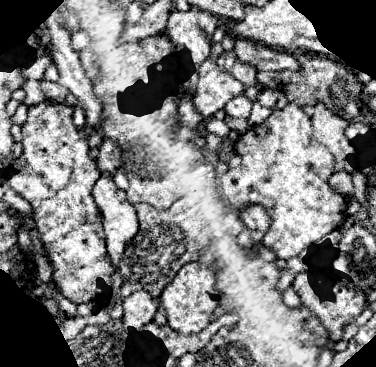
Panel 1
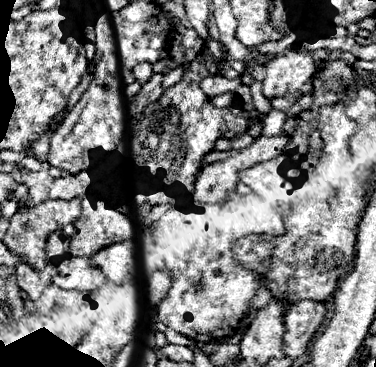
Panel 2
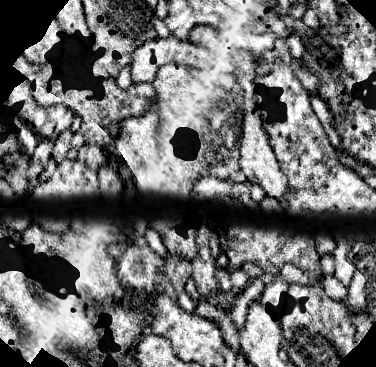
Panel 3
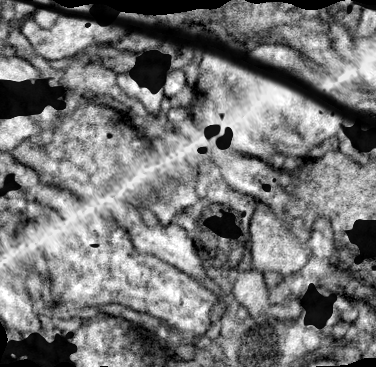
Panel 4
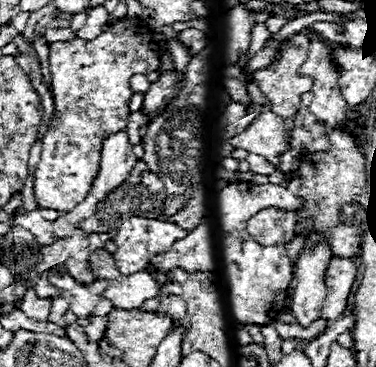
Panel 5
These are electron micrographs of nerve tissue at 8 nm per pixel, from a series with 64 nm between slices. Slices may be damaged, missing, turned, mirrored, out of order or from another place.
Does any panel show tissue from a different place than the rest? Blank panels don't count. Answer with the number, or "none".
none

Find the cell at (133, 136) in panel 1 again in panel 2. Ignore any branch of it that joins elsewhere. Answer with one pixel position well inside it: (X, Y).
(163, 145)

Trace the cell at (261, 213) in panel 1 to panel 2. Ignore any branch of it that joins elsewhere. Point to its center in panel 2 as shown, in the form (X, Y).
(158, 286)

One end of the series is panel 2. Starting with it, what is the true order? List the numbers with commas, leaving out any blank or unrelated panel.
2, 5, 3, 4, 1

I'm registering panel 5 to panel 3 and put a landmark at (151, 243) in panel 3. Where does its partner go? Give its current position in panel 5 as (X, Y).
(293, 141)

